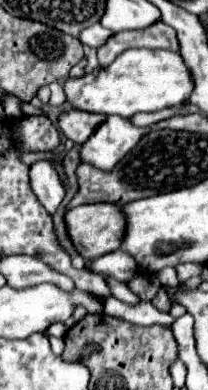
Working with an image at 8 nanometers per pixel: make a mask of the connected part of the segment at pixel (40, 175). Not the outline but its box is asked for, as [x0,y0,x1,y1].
[30,160,64,214]

